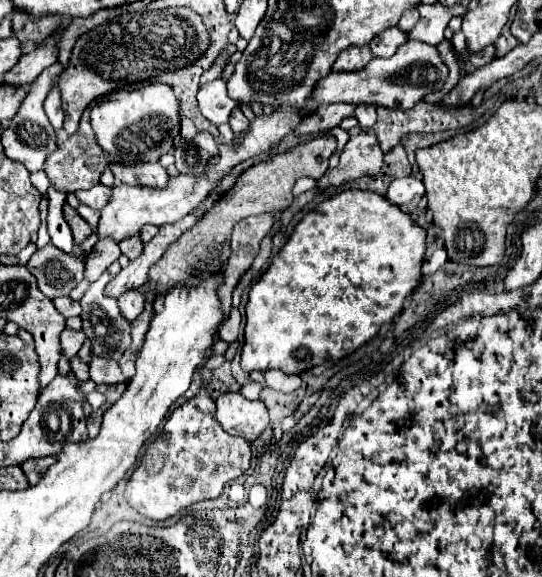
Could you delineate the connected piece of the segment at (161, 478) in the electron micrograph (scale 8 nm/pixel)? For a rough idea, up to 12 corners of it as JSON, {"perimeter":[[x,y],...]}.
{"perimeter":[[207,380],[127,482],[145,518],[217,498],[251,462]]}

